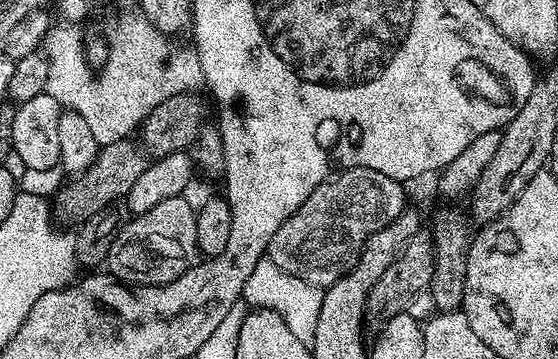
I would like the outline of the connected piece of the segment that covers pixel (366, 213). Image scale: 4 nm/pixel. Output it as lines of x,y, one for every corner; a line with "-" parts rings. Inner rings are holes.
341,169
333,172
321,185
314,187
314,191
310,191
310,199
306,199
306,203
302,203
302,207
298,207
298,211
294,211
294,215
290,215
290,219
286,219
282,227
278,227
278,231
270,239
266,256
282,271
325,290
329,285
338,283
342,275
354,268
370,235
382,231
382,227
398,219
398,215
404,212
404,189
401,182
390,179
390,175
382,175
382,171

